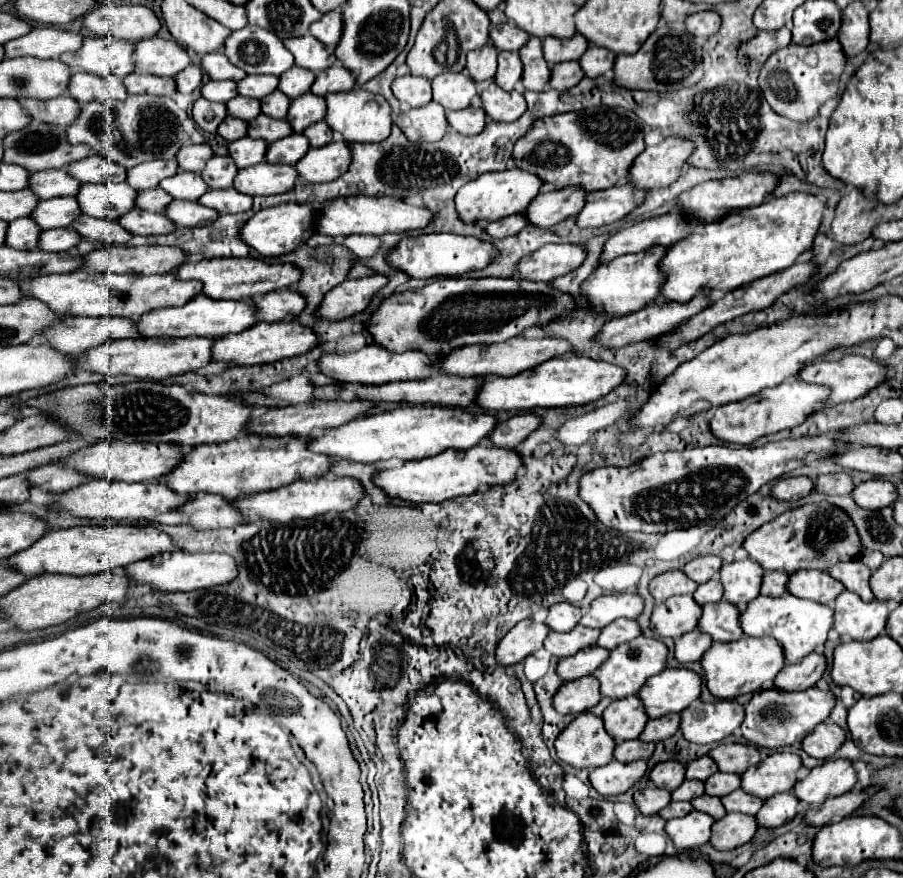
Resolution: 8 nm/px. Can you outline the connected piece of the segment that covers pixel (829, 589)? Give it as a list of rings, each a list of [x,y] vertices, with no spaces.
[[[800,570],[798,574],[788,576],[786,590],[796,598],[832,606],[834,598],[844,590],[844,586],[822,570]]]

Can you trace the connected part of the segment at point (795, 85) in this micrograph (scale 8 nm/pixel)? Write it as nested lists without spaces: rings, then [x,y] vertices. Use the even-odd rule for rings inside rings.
[[[836,38],[812,44],[812,46],[790,44],[786,48],[776,50],[766,60],[758,82],[764,92],[764,98],[768,100],[774,112],[796,122],[806,122],[818,116],[820,106],[828,98],[836,96],[838,80],[844,70],[846,70],[846,56]]]

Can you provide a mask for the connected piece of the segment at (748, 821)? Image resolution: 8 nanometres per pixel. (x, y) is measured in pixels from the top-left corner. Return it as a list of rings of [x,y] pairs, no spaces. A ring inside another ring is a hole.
[[[726,814],[724,818],[716,820],[712,826],[710,844],[716,850],[732,850],[738,848],[754,836],[758,824],[754,816],[748,814]]]

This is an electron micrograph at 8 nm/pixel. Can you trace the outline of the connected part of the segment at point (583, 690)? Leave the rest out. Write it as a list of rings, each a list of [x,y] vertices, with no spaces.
[[[590,676],[572,680],[572,682],[564,682],[552,698],[554,710],[564,716],[582,714],[584,710],[588,710],[600,702],[602,696],[600,696],[598,688],[600,688],[598,682]]]

